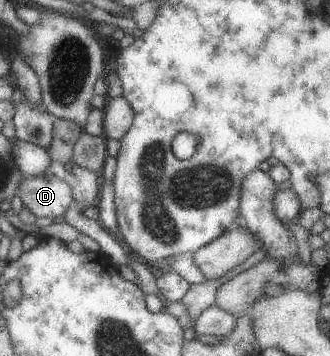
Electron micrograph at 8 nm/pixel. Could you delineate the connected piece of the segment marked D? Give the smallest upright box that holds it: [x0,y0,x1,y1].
[17,171,74,221]

